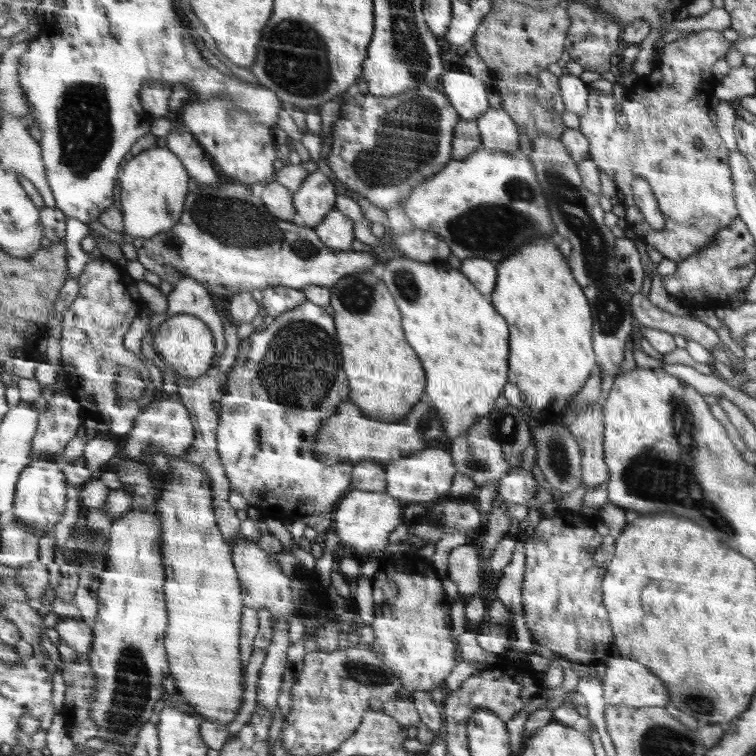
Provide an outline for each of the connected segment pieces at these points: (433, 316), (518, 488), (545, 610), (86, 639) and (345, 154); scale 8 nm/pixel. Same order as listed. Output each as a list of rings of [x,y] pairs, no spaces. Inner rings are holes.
[[[398,256],[386,264],[382,274],[383,282],[388,282],[388,290],[396,294],[395,302],[400,302],[399,310],[404,310],[405,338],[416,346],[416,354],[424,358],[424,370],[428,370],[428,394],[424,398],[439,412],[443,420],[444,434],[449,437],[463,437],[474,420],[490,413],[496,398],[506,385],[506,364],[509,356],[509,328],[506,320],[491,302],[490,298],[478,290],[462,271],[450,266],[446,260],[420,262]]]
[[[518,468],[498,481],[495,494],[498,498],[502,500],[506,498],[508,502],[514,502],[514,504],[529,504],[538,493],[539,487],[540,484],[536,482],[532,472]]]
[[[559,505],[552,518],[541,518],[525,542],[526,571],[521,601],[525,622],[538,645],[546,646],[566,660],[587,665],[608,656],[615,635],[610,630],[610,616],[603,602],[602,585],[607,569],[598,568],[592,562],[592,554],[600,546],[602,536],[588,526],[580,526],[580,522],[588,522],[588,526],[596,526],[598,530],[600,513],[592,519],[582,511]],[[566,522],[576,522],[576,526]]]
[[[66,617],[60,618],[56,629],[68,646],[72,646],[78,652],[85,655],[92,652],[95,645],[95,628],[93,623],[76,618]]]
[[[418,86],[407,92],[408,94],[401,93],[392,97],[360,93],[348,98],[342,118],[335,127],[332,155],[326,160],[336,180],[346,188],[348,194],[358,194],[384,212],[400,209],[416,186],[430,180],[450,164],[453,160],[451,152],[454,128],[461,121],[447,96],[440,94],[435,88]]]

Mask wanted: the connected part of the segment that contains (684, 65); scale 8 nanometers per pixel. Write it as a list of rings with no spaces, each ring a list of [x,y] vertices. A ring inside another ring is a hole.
[[[690,30],[686,38],[678,38],[670,43],[661,43],[657,64],[650,75],[638,76],[629,95],[622,104],[627,126],[622,129],[616,121],[614,112],[616,101],[611,95],[587,85],[588,99],[586,113],[579,114],[579,132],[582,132],[591,146],[592,162],[612,178],[618,192],[624,194],[625,219],[622,224],[631,236],[639,237],[646,245],[658,250],[664,257],[681,263],[702,251],[716,232],[732,224],[740,216],[732,194],[731,162],[728,150],[718,136],[717,126],[712,128],[708,120],[709,100],[715,93],[718,81],[712,74],[712,66],[726,56],[730,44],[722,38],[722,31]],[[642,177],[648,181],[658,206],[664,216],[664,228],[655,231],[637,208],[632,194],[632,180]]]

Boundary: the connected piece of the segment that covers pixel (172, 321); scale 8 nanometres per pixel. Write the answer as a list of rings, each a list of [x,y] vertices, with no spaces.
[[[179,314],[160,324],[156,333],[155,350],[167,365],[167,370],[182,373],[186,377],[198,378],[211,368],[215,358],[214,332],[209,324],[193,314]]]

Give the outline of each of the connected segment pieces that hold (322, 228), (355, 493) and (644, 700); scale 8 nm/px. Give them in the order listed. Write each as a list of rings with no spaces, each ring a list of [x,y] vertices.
[[[335,208],[326,213],[314,230],[324,245],[346,251],[352,249],[353,226],[352,219]]]
[[[352,490],[350,494],[337,506],[332,513],[332,524],[335,526],[337,538],[348,551],[362,556],[372,554],[378,550],[378,558],[388,546],[388,538],[396,526],[402,522],[402,508],[396,498],[386,492],[372,492],[366,490]]]
[[[613,656],[605,665],[607,667],[606,676],[602,686],[606,705],[628,705],[643,709],[646,707],[664,707],[671,700],[671,693],[663,680],[636,659]]]

